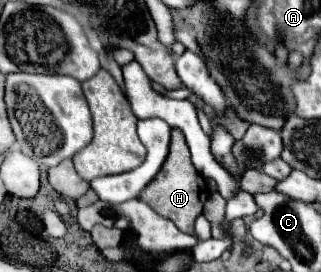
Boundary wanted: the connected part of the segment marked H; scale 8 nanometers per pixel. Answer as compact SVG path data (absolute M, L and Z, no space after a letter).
M172 130L172 142L170 142L170 154L166 158L166 164L158 172L158 176L152 180L148 188L140 194L140 200L150 204L160 216L172 220L182 232L194 234L194 220L202 212L204 202L206 202L206 180L196 172L192 160L190 160L190 150L184 140L184 134L180 130Z

